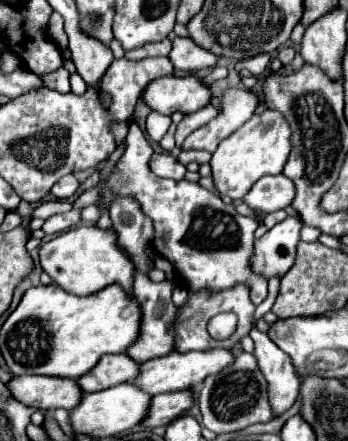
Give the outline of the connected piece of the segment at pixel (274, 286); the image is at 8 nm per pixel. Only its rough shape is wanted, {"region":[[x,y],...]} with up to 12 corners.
{"region":[[280,277],[268,281],[268,296],[256,306],[254,320],[262,318],[279,293]]}

